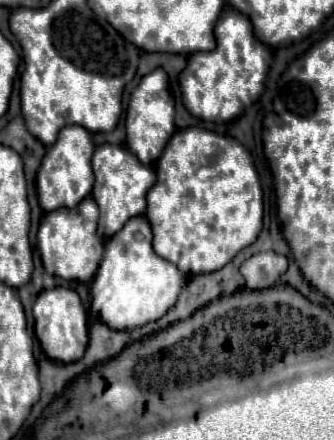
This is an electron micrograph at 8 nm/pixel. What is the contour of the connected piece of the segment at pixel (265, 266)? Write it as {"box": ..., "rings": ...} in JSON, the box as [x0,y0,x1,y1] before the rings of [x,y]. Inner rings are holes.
{"box":[240,251,288,289],"rings":[[[262,251],[246,259],[240,273],[246,279],[248,289],[266,289],[272,287],[286,269],[288,259],[284,255],[278,255],[276,251]]]}

